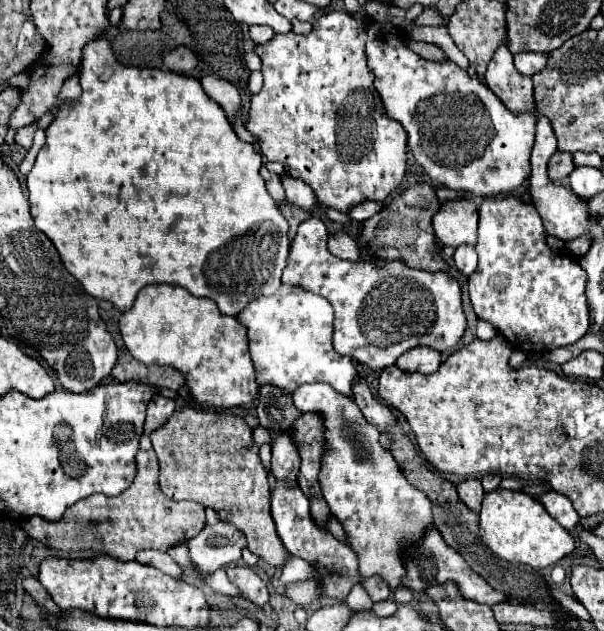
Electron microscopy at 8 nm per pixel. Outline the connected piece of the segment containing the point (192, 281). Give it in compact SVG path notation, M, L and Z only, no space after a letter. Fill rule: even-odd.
M102 37L85 45L81 63L83 93L77 101L61 107L53 123L45 129L45 145L39 149L35 165L27 175L29 205L35 227L53 241L65 269L85 287L85 291L95 299L111 301L119 311L129 311L139 289L143 289L145 285L169 283L185 287L195 297L207 297L215 301L223 315L237 315L237 311L245 309L245 303L251 303L253 299L263 295L273 295L273 291L277 291L277 287L281 285L281 273L287 267L289 227L279 211L279 205L267 193L263 177L259 175L261 153L235 135L221 107L205 95L201 83L195 77L163 69L125 67L113 57L110 44L106 37Z

